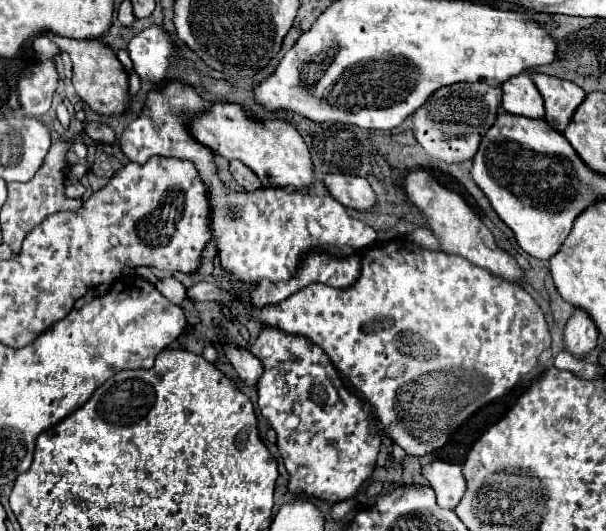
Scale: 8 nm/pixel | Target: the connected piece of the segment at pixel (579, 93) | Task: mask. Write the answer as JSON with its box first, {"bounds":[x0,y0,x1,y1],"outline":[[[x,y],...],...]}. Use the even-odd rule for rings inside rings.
{"bounds":[531,73,585,133],"outline":[[[531,73],[531,79],[545,99],[545,121],[555,127],[555,131],[563,133],[571,123],[575,109],[583,103],[585,91],[575,83],[543,73]]]}

